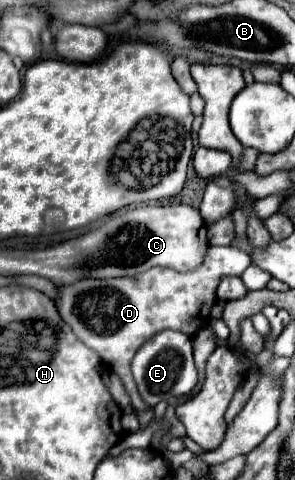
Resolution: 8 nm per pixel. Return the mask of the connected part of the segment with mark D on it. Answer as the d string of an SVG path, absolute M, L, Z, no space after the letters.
M209 246L203 262L189 272L175 270L147 270L135 278L111 278L93 280L83 278L69 286L57 286L59 300L55 300L57 312L63 322L73 330L73 334L91 350L107 362L109 370L115 372L135 410L147 410L149 406L141 402L137 394L135 380L131 376L131 360L135 352L155 334L163 330L179 330L183 334L197 334L203 328L201 306L207 306L207 322L211 306L217 300L217 286L223 276L241 276L251 264L251 258L239 246Z

